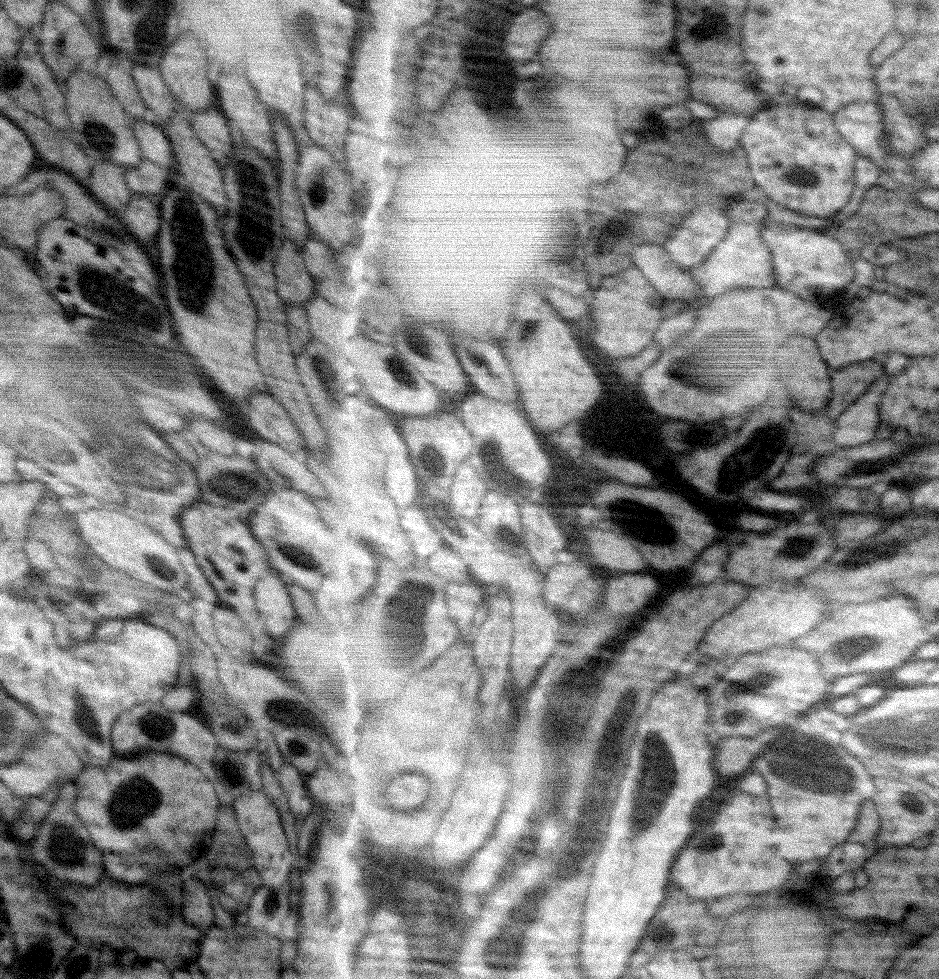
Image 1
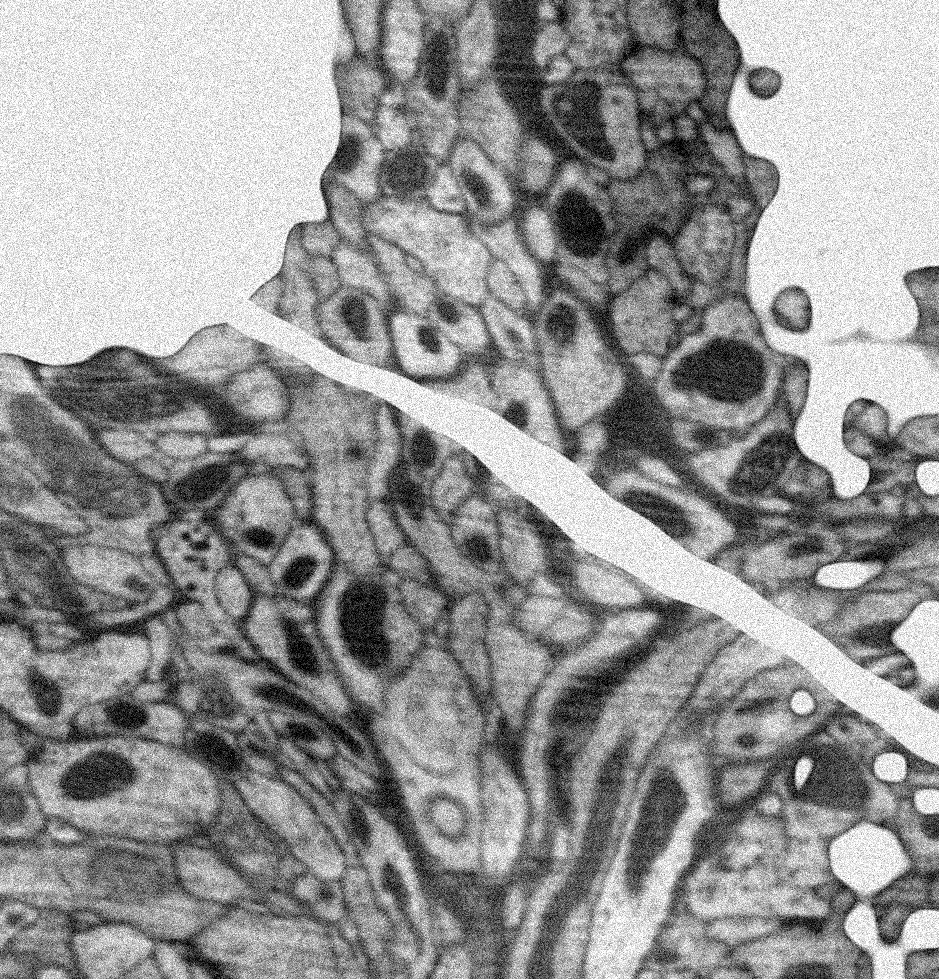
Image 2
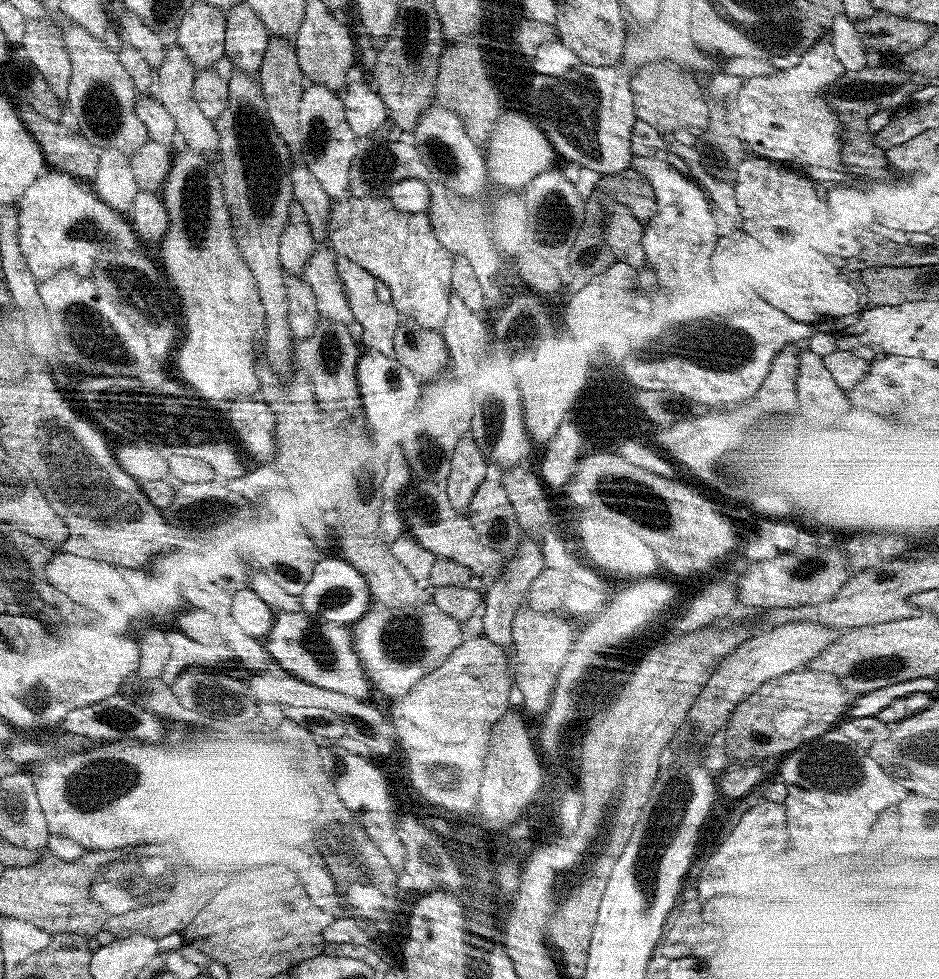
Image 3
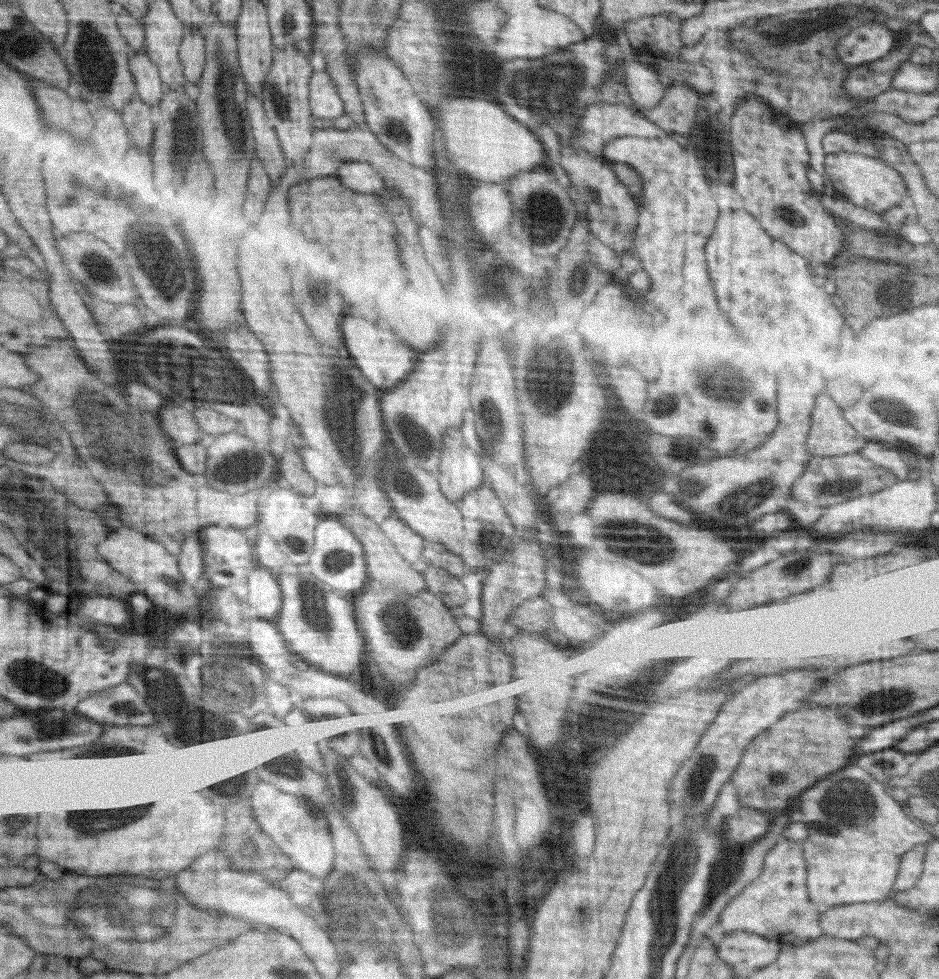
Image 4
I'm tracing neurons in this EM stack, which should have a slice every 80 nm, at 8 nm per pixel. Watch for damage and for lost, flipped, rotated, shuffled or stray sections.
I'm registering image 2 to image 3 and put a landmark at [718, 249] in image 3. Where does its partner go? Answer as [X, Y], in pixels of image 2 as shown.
[737, 240]

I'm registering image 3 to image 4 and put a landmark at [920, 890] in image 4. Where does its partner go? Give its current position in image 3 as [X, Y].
[896, 842]

